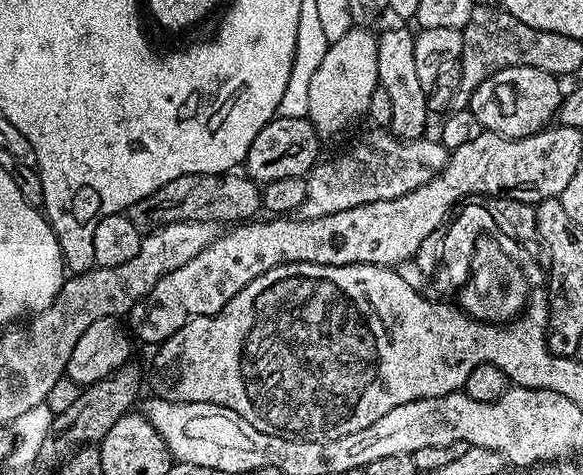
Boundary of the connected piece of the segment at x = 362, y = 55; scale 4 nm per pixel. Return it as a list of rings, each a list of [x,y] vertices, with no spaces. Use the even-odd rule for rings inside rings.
[[[353,27],[345,33],[341,39],[332,42],[325,58],[309,84],[308,120],[311,121],[320,138],[327,139],[331,135],[337,135],[360,118],[366,116],[369,99],[373,91],[378,88],[379,76],[377,75],[377,47],[378,38],[372,30],[365,27]]]

